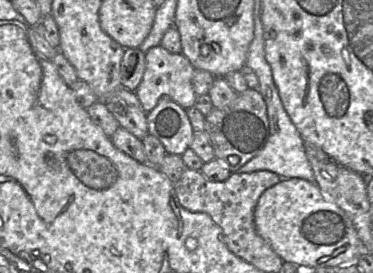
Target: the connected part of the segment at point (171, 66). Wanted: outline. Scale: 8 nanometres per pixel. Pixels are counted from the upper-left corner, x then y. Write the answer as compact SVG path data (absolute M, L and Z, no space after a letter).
M161 45L145 52L145 71L135 90L144 111L150 112L162 97L169 97L184 110L194 107L196 94L192 85L195 68L182 53L171 53Z

